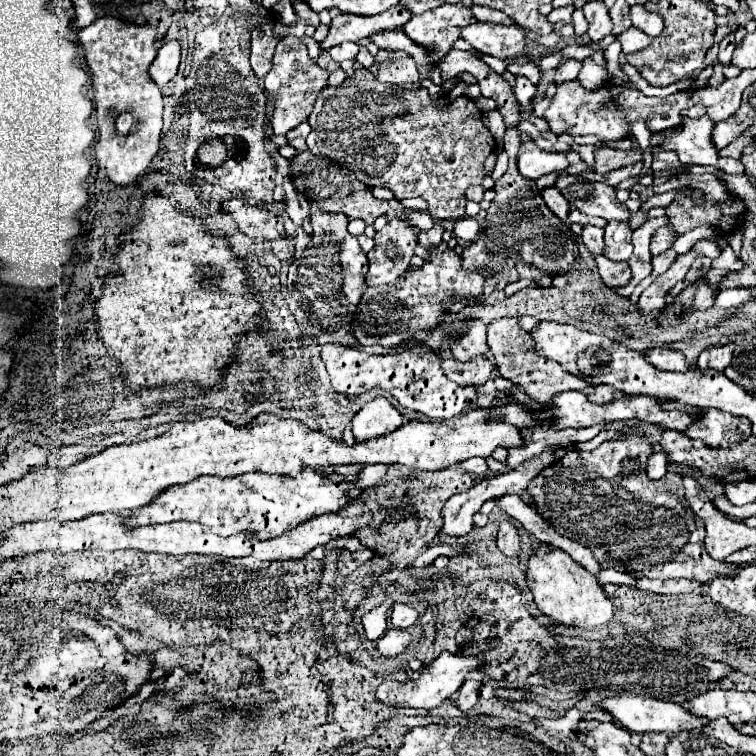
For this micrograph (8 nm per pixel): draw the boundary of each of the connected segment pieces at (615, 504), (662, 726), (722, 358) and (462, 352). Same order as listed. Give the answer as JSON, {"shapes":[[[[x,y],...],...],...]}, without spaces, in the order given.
{"shapes":[[[[620,431],[624,435],[622,441],[604,441],[594,451],[570,451],[566,457],[556,461],[554,465],[542,469],[532,483],[528,485],[534,501],[556,501],[554,507],[544,507],[546,521],[564,537],[576,539],[578,543],[592,549],[596,559],[604,567],[622,569],[632,575],[646,575],[654,579],[696,579],[696,581],[712,581],[716,577],[736,575],[736,565],[726,565],[724,561],[714,561],[704,549],[704,521],[696,519],[696,515],[686,507],[684,501],[684,485],[682,475],[666,473],[658,481],[650,481],[646,475],[646,461],[652,453],[652,445],[646,437]]],[[[640,695],[610,697],[610,699],[600,701],[598,707],[608,711],[612,715],[612,719],[618,721],[628,731],[636,731],[636,733],[642,733],[642,735],[650,733],[650,731],[656,731],[656,733],[678,733],[678,731],[688,731],[688,729],[700,729],[700,727],[704,727],[708,723],[708,721],[704,721],[704,717],[696,717],[696,715],[688,713],[678,703],[670,703],[670,701],[654,699],[654,697],[640,697]]],[[[724,345],[724,347],[714,347],[714,349],[706,349],[702,351],[702,355],[698,357],[698,363],[696,367],[706,373],[708,369],[716,369],[716,371],[724,371],[730,361],[732,361],[732,353],[734,351],[734,345]]],[[[482,319],[468,321],[464,335],[450,341],[450,349],[454,353],[454,359],[466,363],[466,361],[472,361],[478,355],[480,357],[490,355],[490,349],[488,349],[488,343],[486,343],[486,329],[488,329],[488,323],[482,321]]]]}

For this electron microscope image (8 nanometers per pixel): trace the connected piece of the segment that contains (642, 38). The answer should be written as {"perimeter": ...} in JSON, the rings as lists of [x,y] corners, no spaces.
{"perimeter":[[[630,27],[620,35],[620,43],[622,43],[624,53],[632,53],[632,51],[640,51],[640,49],[648,47],[652,43],[652,37],[648,37],[646,33],[642,33],[636,27]]]}

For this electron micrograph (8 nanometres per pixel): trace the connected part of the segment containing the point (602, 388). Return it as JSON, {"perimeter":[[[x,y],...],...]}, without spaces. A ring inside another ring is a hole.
{"perimeter":[[[598,385],[596,391],[594,391],[592,395],[588,395],[588,399],[590,399],[592,403],[598,403],[598,405],[610,403],[614,397],[616,397],[616,395],[614,395],[614,387],[610,387],[610,385]]]}

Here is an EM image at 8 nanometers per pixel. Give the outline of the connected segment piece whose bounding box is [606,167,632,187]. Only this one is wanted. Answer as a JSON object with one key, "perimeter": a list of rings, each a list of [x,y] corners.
{"perimeter":[[[622,167],[622,169],[618,169],[618,171],[608,173],[608,175],[606,175],[606,183],[616,187],[616,185],[618,185],[620,181],[624,181],[626,177],[632,177],[632,175],[630,175],[630,171],[632,171],[632,167]]]}

